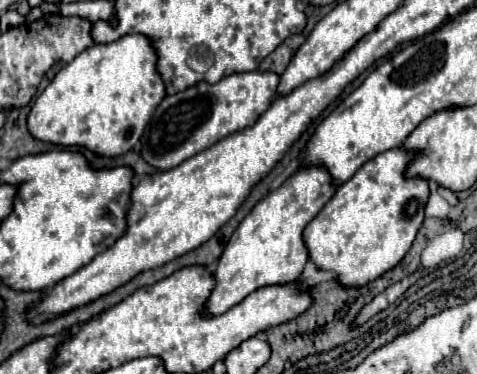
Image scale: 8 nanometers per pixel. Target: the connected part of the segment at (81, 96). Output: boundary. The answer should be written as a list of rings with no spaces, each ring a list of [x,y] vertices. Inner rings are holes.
[[[128,34],[110,44],[94,44],[66,64],[36,98],[28,114],[28,132],[40,142],[82,146],[106,158],[124,156],[136,146],[164,96],[150,40],[142,34]]]

